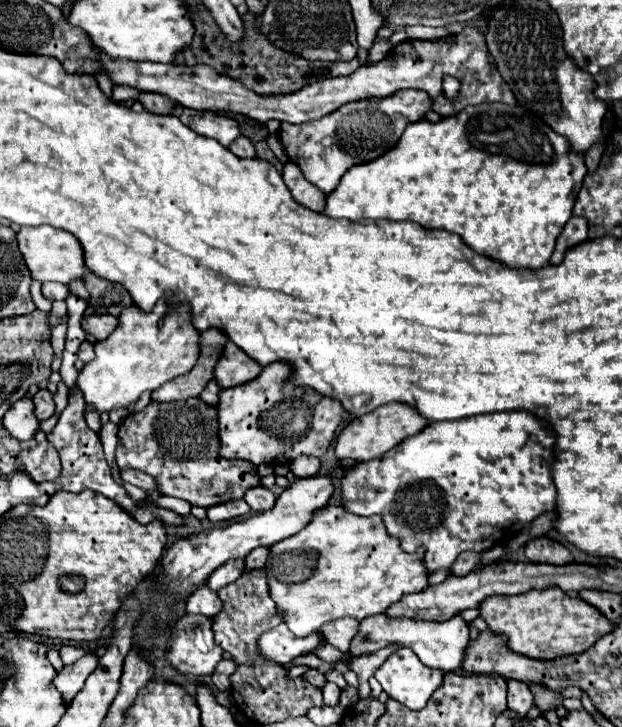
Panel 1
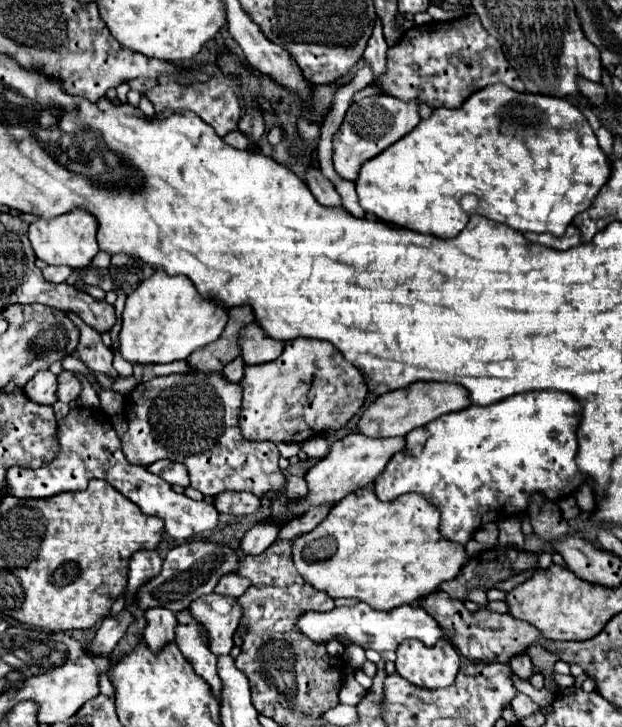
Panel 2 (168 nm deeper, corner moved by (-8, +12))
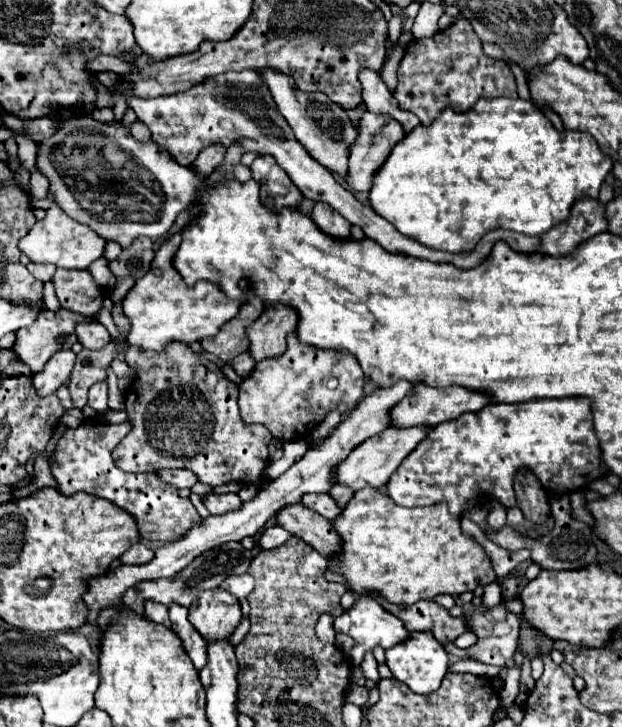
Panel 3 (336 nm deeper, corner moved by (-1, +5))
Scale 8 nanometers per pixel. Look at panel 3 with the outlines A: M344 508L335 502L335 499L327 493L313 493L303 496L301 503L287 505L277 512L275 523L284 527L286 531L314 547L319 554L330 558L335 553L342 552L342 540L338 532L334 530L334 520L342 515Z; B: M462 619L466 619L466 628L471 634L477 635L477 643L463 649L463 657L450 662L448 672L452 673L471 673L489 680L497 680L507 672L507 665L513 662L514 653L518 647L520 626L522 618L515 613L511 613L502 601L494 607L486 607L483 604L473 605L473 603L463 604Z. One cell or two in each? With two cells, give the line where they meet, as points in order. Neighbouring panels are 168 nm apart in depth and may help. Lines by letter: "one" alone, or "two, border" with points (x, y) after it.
A: two, border (301, 502), (317, 513), (333, 522)
B: two, border (468, 659), (476, 659), (491, 665), (506, 665)

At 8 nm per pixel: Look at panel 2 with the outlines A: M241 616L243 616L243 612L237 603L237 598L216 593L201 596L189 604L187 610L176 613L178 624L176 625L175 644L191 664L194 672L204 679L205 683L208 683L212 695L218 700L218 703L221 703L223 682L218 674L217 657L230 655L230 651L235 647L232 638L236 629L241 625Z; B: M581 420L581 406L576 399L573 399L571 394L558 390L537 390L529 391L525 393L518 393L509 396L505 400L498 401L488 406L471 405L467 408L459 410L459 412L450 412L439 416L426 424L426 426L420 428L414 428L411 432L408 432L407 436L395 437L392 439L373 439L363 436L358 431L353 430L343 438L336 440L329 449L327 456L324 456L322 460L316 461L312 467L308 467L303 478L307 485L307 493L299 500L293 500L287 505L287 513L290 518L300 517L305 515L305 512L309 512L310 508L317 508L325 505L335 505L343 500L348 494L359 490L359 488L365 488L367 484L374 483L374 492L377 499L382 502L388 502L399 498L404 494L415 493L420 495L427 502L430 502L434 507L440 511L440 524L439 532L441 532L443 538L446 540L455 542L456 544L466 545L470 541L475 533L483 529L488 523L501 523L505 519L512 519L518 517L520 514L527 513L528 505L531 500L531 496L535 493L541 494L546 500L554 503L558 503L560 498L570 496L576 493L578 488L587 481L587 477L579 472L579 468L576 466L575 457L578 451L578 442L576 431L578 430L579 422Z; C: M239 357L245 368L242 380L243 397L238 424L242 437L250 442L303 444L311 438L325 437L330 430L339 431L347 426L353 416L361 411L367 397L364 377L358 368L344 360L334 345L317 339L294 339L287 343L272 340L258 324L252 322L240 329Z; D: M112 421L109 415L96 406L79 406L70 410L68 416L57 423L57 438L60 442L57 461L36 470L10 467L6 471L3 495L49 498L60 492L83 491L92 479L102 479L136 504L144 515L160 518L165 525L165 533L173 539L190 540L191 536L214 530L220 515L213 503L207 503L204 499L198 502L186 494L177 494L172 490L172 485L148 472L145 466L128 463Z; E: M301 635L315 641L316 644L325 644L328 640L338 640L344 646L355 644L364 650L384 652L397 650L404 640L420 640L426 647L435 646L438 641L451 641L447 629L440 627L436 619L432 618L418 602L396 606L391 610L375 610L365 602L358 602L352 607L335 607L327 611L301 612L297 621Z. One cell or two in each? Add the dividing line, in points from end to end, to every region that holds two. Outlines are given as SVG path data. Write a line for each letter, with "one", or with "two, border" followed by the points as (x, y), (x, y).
A: two, border (187, 610), (202, 628), (207, 647), (217, 656)
B: two, border (403, 437), (403, 447), (389, 458), (375, 476), (373, 482)
C: two, border (285, 343), (276, 359), (245, 365)
D: one
E: one

